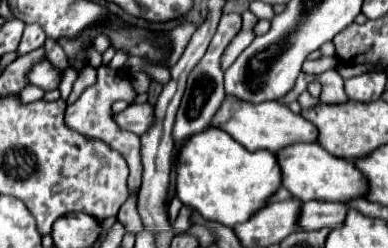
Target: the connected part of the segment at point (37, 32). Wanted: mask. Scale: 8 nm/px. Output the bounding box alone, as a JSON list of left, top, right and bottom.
[17,23,45,55]

